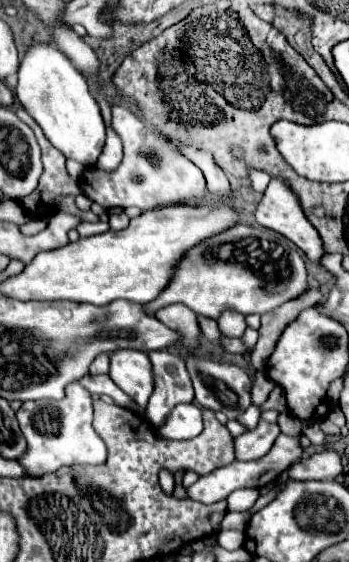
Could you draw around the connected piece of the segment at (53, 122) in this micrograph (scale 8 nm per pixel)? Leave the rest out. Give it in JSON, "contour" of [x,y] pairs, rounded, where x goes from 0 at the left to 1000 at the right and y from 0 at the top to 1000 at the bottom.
{"contour":[[[97,77],[80,84],[52,123],[46,173],[120,226],[132,247],[178,269],[189,283],[212,283],[235,294],[269,294],[281,286],[304,247],[304,226],[281,183],[252,162],[246,141],[178,91],[143,77]]]}

